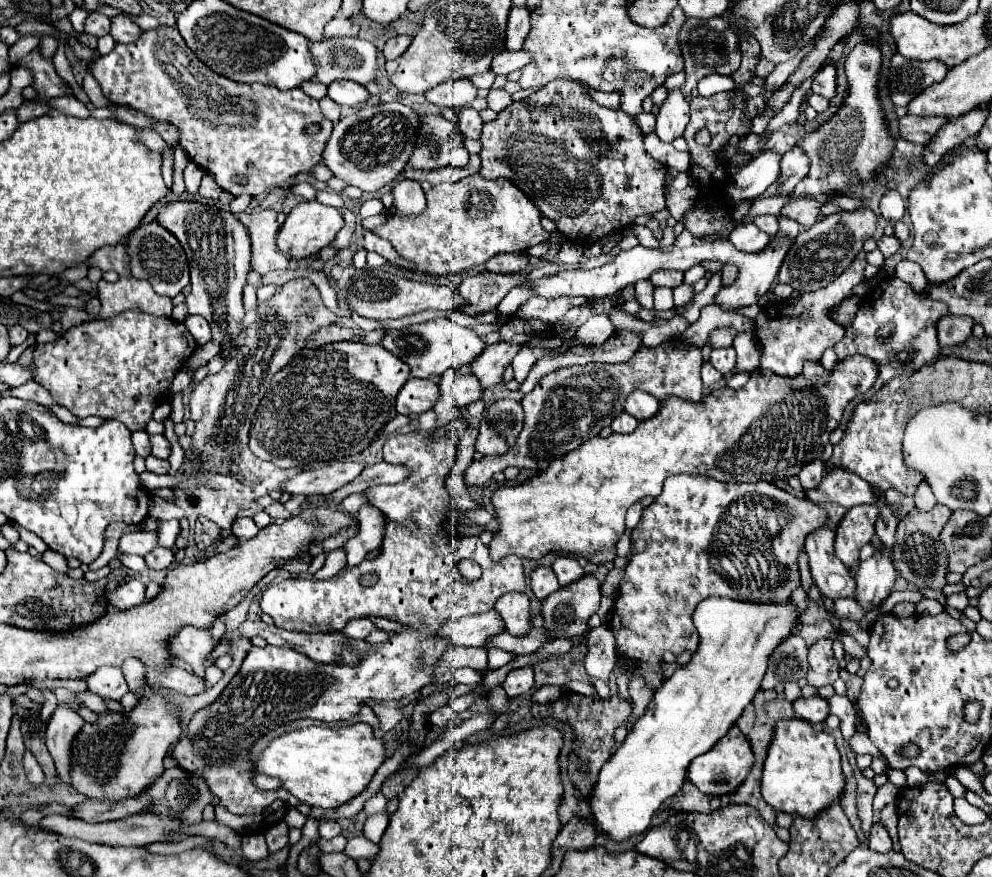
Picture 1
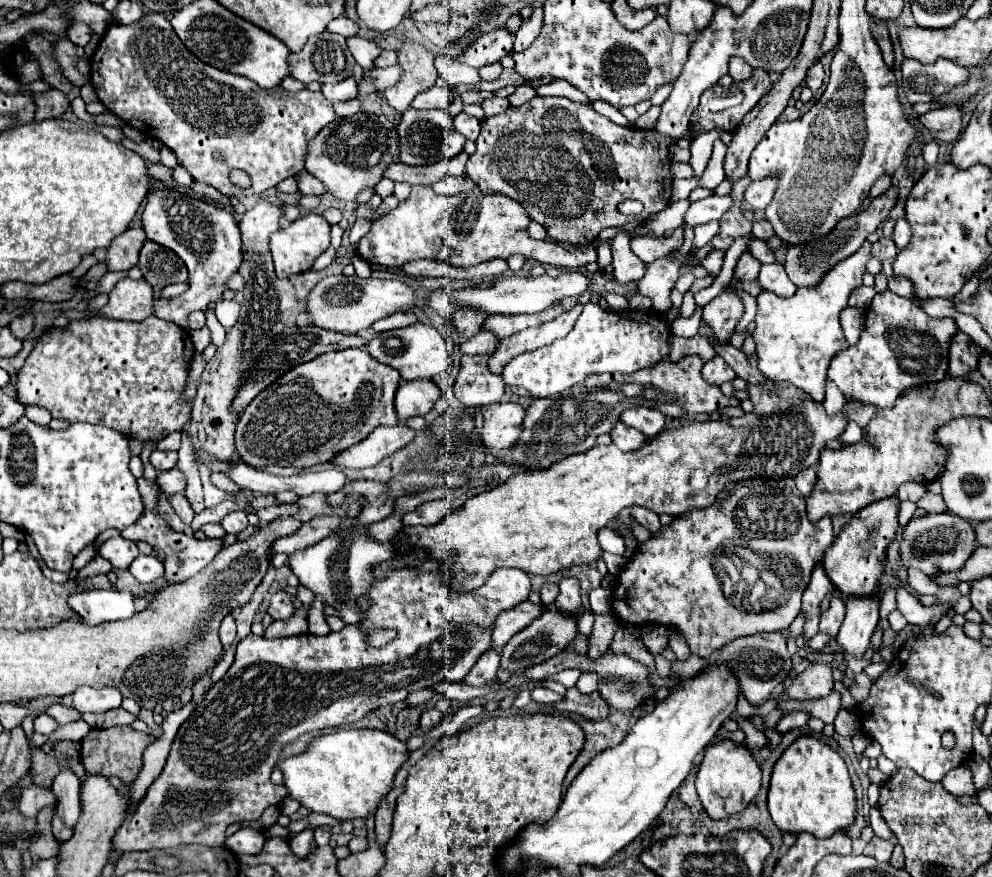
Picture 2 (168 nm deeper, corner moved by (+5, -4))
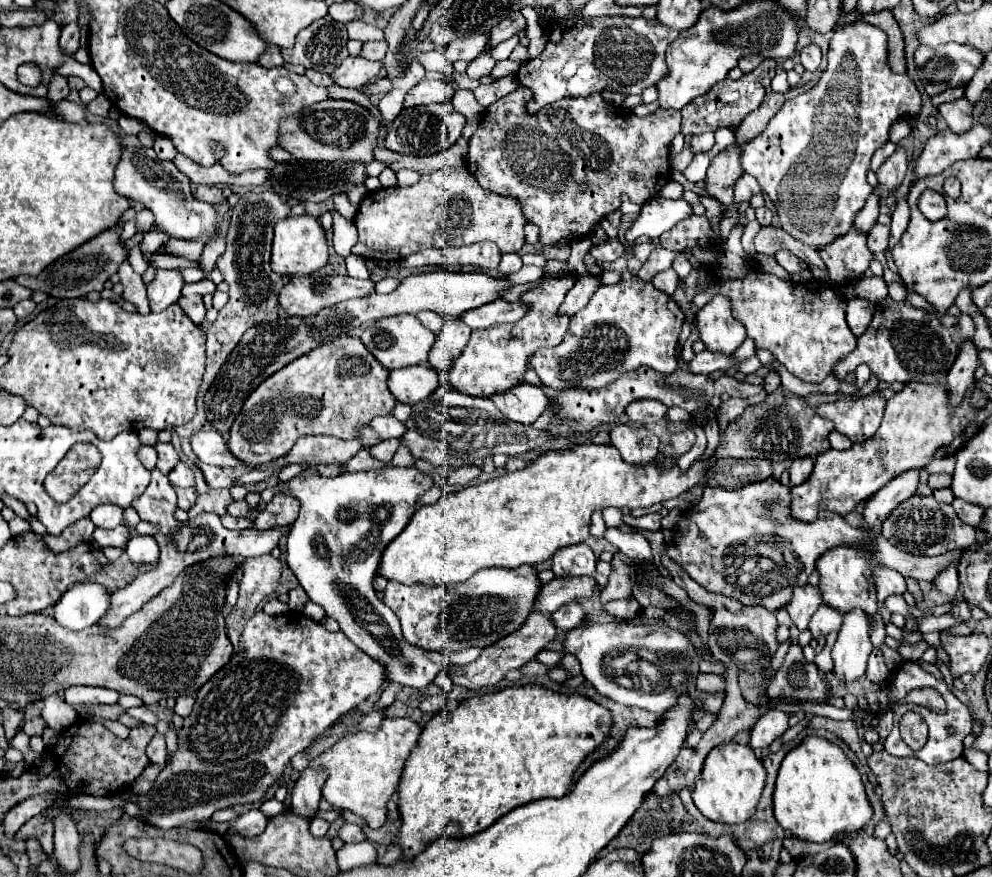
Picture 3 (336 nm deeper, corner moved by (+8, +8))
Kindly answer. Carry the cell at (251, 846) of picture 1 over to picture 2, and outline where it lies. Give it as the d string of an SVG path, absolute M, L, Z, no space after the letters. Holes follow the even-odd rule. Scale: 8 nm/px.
M240 828L236 834L228 836L226 848L230 848L234 854L260 854L264 842L266 842L264 832L252 828Z

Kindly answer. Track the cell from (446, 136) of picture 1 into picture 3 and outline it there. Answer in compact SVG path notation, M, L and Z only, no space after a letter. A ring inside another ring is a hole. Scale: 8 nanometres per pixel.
M451 102L445 104L429 104L417 108L405 108L401 114L387 126L385 148L399 152L399 154L413 154L413 156L429 156L453 146L461 130L465 126L465 116L459 114Z

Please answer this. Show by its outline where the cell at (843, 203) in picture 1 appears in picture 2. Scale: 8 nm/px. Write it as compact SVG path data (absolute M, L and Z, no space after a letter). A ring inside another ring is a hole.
M884 176L884 178L880 178L874 186L872 186L872 190L870 190L870 194L868 194L868 198L870 200L874 200L874 198L878 198L878 196L882 196L886 190L890 188L890 176Z

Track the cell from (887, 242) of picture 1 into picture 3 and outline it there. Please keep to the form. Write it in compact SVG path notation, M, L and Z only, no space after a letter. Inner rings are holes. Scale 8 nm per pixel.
M875 224L867 234L867 246L873 254L887 250L887 238L889 238L889 226Z

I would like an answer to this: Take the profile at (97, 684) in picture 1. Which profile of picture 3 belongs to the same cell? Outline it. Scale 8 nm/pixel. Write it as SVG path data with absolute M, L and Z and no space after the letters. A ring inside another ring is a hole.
M73 686L65 690L65 702L67 704L115 704L119 694L115 690L101 690L101 688L89 688L89 686Z

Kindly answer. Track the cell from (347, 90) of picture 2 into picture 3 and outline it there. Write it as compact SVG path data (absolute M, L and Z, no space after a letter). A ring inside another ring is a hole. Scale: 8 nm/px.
M305 70L305 76L315 84L315 86L331 86L333 84L333 80L331 80L331 76L329 74L321 74L321 72L317 72L317 70Z

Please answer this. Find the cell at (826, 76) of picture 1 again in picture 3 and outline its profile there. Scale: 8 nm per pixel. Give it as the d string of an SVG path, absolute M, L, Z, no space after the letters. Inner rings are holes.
M813 44L805 46L801 50L799 58L801 58L801 64L805 66L805 70L815 72L819 68L819 64L821 64L821 50L819 50L819 46L813 46Z

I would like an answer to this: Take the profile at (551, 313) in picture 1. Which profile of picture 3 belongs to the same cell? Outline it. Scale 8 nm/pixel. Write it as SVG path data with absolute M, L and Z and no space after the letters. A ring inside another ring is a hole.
M487 302L485 306L479 306L477 310L469 310L459 316L463 324L467 324L471 330L485 330L493 324L501 322L517 322L523 318L527 306L523 302Z

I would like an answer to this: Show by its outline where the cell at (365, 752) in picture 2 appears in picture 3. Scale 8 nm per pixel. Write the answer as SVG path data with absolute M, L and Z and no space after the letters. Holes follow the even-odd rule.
M387 718L379 732L349 730L319 758L311 758L313 766L325 766L329 770L329 780L323 784L323 798L339 810L355 812L371 828L381 828L387 820L387 802L397 792L403 764L417 746L419 734L421 728L411 718Z

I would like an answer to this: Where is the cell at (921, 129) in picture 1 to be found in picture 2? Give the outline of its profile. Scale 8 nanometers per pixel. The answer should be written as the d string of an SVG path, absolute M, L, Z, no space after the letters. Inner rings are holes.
M938 108L918 116L918 124L926 128L938 142L956 142L960 134L962 112L958 108Z

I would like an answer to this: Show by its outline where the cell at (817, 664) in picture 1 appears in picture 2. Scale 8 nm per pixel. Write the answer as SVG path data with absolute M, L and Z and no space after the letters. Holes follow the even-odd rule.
M824 662L808 664L796 678L794 682L786 688L788 698L794 700L814 700L814 698L824 698L830 694L834 688L832 680L832 668Z

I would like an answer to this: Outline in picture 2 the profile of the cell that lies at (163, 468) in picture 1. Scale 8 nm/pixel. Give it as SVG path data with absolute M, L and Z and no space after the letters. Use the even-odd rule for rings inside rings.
M172 468L172 470L158 472L156 484L164 494L176 494L176 492L182 492L186 488L186 478L178 468Z

